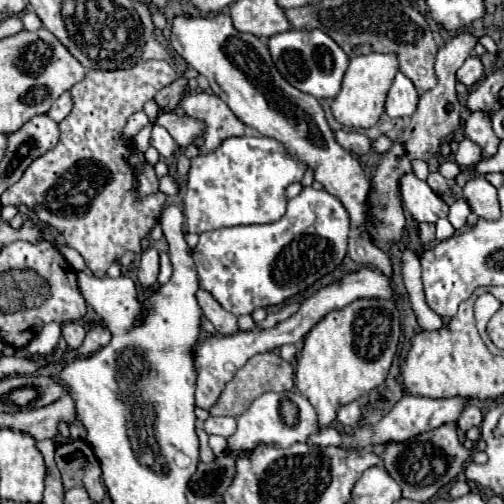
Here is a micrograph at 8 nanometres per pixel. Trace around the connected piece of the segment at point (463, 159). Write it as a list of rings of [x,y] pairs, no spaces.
[[[464,138],[458,146],[458,152],[454,154],[454,160],[460,164],[460,166],[474,166],[482,160],[482,148],[478,144],[474,144],[472,140]]]

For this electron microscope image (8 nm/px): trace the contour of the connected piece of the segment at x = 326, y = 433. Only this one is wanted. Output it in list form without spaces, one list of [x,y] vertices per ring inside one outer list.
[[[324,428],[322,432],[308,438],[314,446],[338,446],[340,444],[340,432],[336,428]]]

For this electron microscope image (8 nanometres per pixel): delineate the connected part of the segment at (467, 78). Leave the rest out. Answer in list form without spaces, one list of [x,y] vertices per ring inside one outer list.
[[[468,56],[458,70],[458,80],[466,86],[474,86],[484,76],[484,64],[478,56]]]

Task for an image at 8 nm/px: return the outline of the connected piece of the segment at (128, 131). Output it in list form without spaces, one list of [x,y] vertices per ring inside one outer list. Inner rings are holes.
[[[136,112],[128,118],[128,124],[124,126],[124,136],[128,136],[128,140],[132,140],[148,124],[150,124],[150,118],[146,116],[146,112]]]

